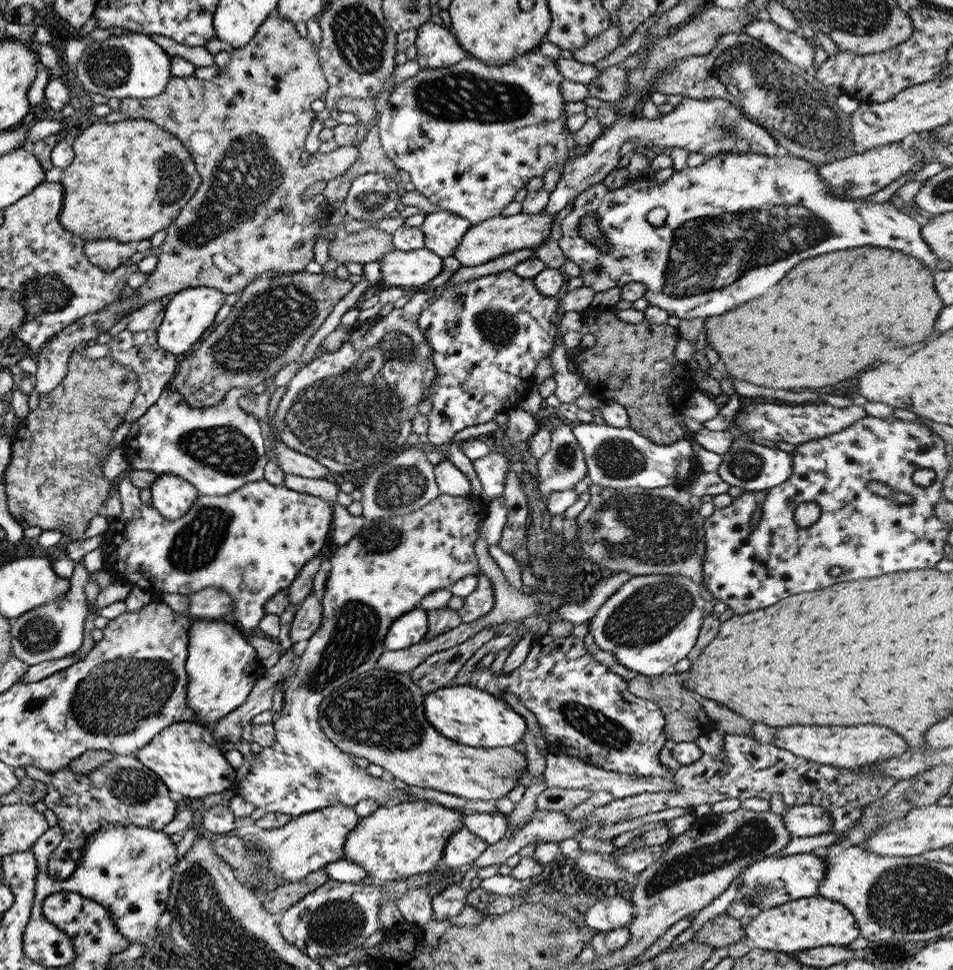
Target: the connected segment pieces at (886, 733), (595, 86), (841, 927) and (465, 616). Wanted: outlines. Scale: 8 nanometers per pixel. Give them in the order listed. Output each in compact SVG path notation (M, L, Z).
M862 724L862 726L782 726L776 730L774 740L769 743L775 748L790 752L794 757L805 760L836 766L838 768L851 769L876 761L887 760L899 756L908 750L907 743L896 732L874 726L874 724Z
M619 65L603 68L594 82L586 84L588 97L610 102L622 100L628 93L626 78L629 74L629 70Z
M820 896L792 900L760 911L745 926L745 937L751 939L756 949L783 953L802 952L818 947L843 947L860 936L860 929L852 913L840 902Z
M482 573L476 590L465 596L463 602L464 606L457 610L462 623L472 623L486 617L495 606L492 579Z

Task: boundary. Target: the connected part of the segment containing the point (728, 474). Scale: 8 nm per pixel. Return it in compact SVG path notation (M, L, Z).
M736 439L723 454L723 461L717 471L730 486L740 486L744 491L764 491L786 482L792 476L792 455L778 447Z

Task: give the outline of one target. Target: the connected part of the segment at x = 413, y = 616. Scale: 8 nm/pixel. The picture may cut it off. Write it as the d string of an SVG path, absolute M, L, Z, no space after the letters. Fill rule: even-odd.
M420 607L409 610L390 626L384 638L384 649L392 651L409 648L423 641L427 633L427 612Z

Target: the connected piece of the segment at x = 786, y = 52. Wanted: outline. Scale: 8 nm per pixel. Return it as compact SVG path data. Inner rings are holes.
M752 20L744 26L742 32L763 42L782 58L796 66L807 69L814 64L815 50L804 37L780 28L776 23L768 20Z

